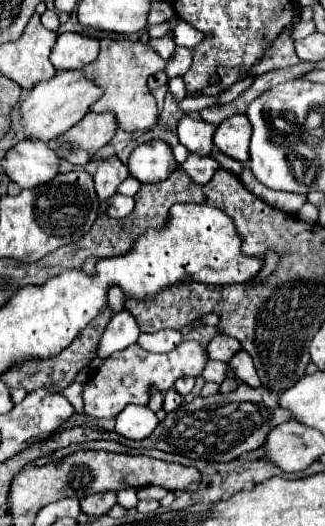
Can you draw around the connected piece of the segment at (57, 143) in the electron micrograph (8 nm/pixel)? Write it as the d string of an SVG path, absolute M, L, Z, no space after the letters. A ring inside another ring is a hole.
M112 111L108 113L86 113L82 121L70 127L60 137L52 139L48 145L56 151L60 159L70 161L72 165L86 165L92 155L102 149L116 133L118 121Z

